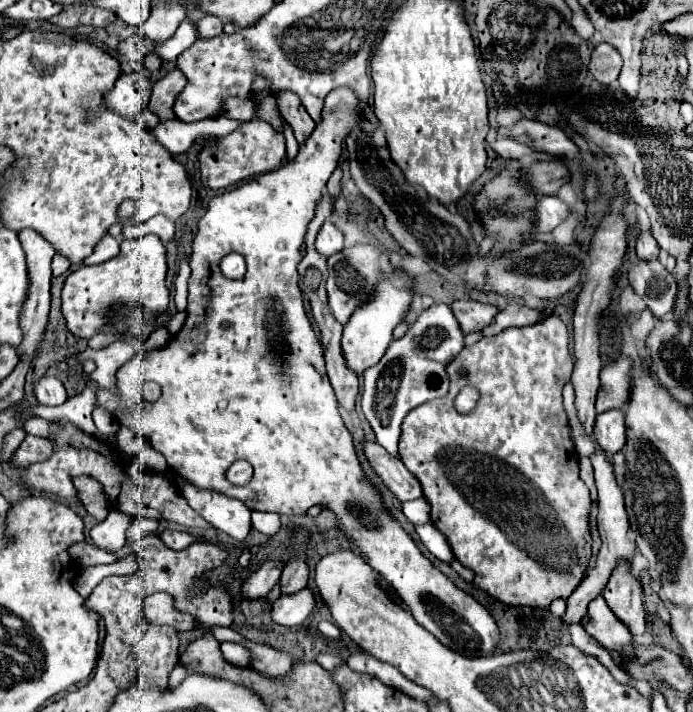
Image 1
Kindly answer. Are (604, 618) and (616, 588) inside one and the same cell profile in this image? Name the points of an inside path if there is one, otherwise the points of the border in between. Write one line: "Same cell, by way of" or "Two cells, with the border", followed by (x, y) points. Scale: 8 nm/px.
Two cells, with the border (602, 595), (605, 602), (607, 602), (607, 606), (613, 611), (613, 614), (621, 622), (624, 622), (635, 636)

